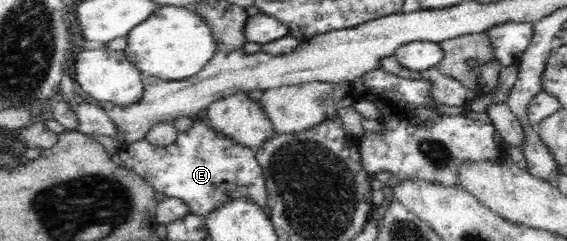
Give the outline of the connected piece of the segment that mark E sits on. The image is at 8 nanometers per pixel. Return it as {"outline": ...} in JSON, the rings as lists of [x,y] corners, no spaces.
{"outline":[[[204,116],[194,117],[190,128],[177,131],[172,144],[156,147],[144,138],[121,145],[118,155],[122,166],[145,179],[156,193],[184,200],[191,213],[197,216],[205,217],[224,201],[238,195],[246,195],[268,210],[266,178],[255,150],[210,127]]]}

